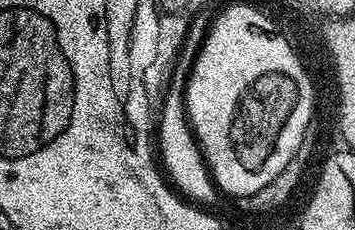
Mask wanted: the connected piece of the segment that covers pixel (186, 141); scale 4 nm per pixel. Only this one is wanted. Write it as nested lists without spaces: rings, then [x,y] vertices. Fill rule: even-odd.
[[[191,19],[179,44],[179,53],[175,56],[175,67],[165,84],[167,92],[163,95],[163,112],[157,115],[157,155],[161,160],[162,170],[166,178],[173,184],[180,196],[194,201],[199,205],[211,205],[217,196],[217,188],[211,172],[203,161],[203,153],[195,141],[195,133],[191,129],[191,121],[187,117],[187,76],[199,56],[199,48],[203,46],[203,36],[209,30],[208,20]],[[175,182],[175,183],[174,183]]]

